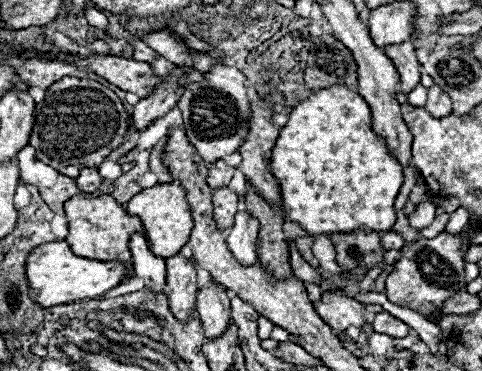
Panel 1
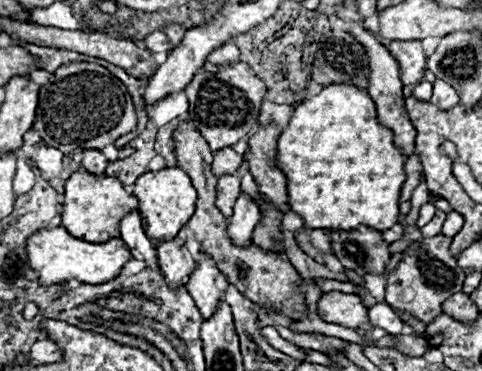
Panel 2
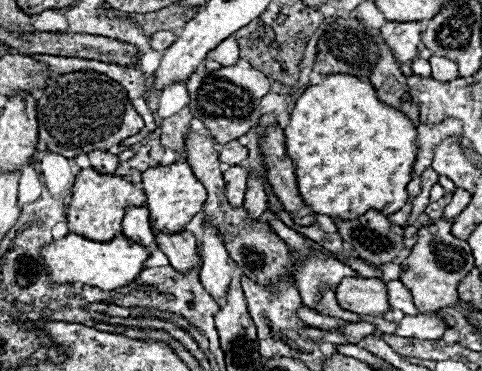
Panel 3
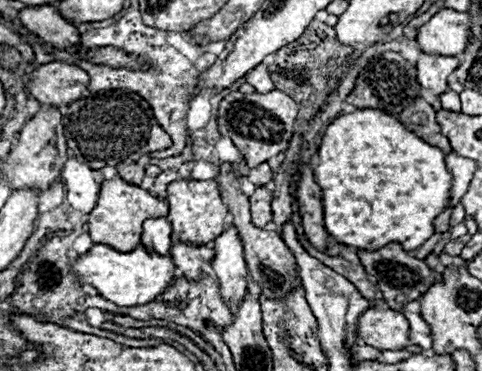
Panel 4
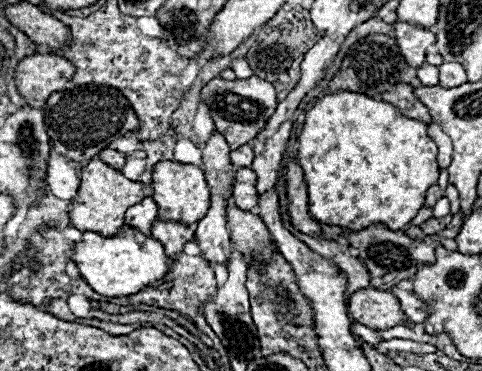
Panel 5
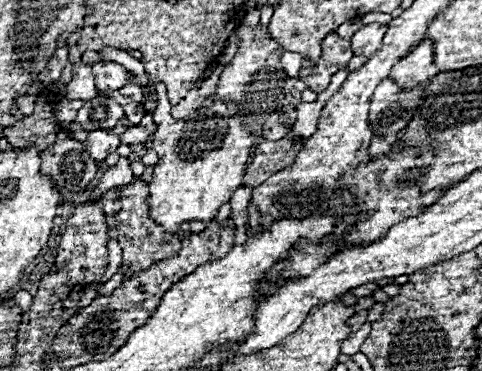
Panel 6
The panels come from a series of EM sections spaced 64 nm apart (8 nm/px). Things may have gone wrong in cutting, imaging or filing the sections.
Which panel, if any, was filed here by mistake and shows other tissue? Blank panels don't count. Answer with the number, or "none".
6

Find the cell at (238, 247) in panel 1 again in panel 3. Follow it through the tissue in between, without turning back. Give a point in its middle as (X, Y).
(256, 202)

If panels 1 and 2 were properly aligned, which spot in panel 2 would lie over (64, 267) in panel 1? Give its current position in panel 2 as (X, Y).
(62, 250)

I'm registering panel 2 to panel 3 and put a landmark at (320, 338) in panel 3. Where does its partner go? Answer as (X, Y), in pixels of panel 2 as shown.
(303, 349)

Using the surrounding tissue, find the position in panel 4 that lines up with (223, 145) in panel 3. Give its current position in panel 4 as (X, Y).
(249, 168)

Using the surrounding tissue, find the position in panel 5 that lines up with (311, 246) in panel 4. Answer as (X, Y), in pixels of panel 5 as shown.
(295, 228)

